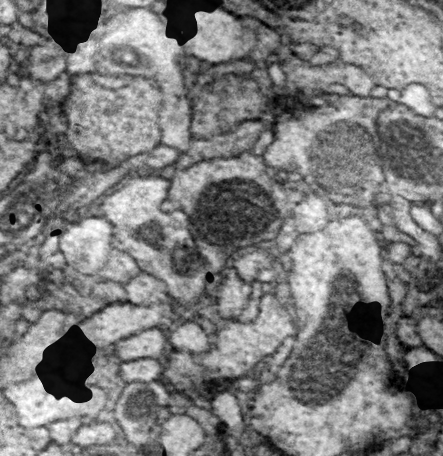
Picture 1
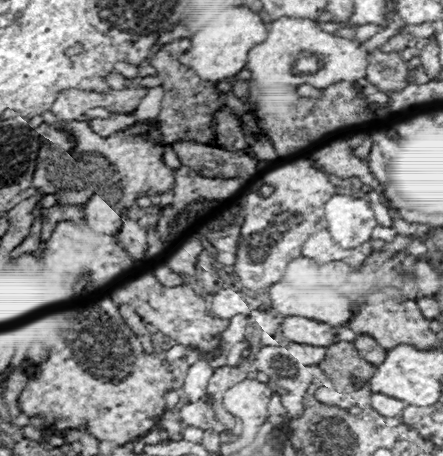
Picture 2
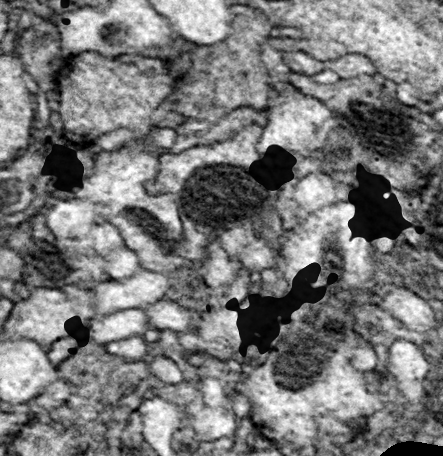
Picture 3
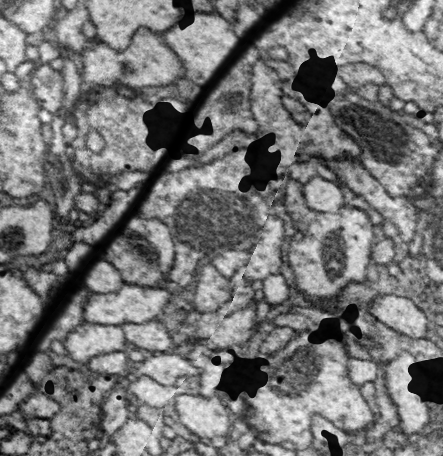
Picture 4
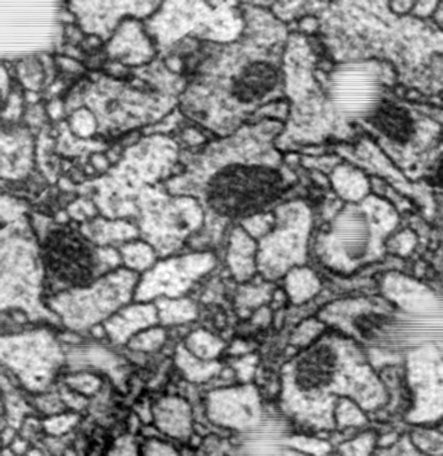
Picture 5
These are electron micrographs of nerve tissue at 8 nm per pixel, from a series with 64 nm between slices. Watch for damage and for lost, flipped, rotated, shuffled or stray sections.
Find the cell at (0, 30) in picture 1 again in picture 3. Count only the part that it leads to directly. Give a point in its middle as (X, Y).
(30, 4)

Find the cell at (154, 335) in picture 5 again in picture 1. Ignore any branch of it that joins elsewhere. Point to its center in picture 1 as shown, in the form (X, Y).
(140, 371)

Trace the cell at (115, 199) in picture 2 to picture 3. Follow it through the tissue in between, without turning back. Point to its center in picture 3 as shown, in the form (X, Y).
(301, 124)

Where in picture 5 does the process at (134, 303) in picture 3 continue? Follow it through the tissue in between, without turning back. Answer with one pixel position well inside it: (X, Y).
(174, 277)

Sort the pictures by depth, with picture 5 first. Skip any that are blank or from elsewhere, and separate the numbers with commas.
5, 4, 3, 2, 1

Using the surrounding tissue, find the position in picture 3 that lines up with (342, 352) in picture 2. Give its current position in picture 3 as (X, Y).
(90, 349)

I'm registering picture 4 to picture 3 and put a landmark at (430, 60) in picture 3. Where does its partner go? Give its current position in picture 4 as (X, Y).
(441, 74)

